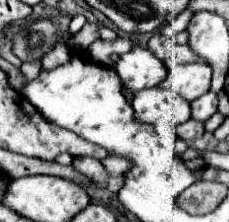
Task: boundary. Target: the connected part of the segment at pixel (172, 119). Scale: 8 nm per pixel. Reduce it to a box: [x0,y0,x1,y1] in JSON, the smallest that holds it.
[131,86,191,126]

